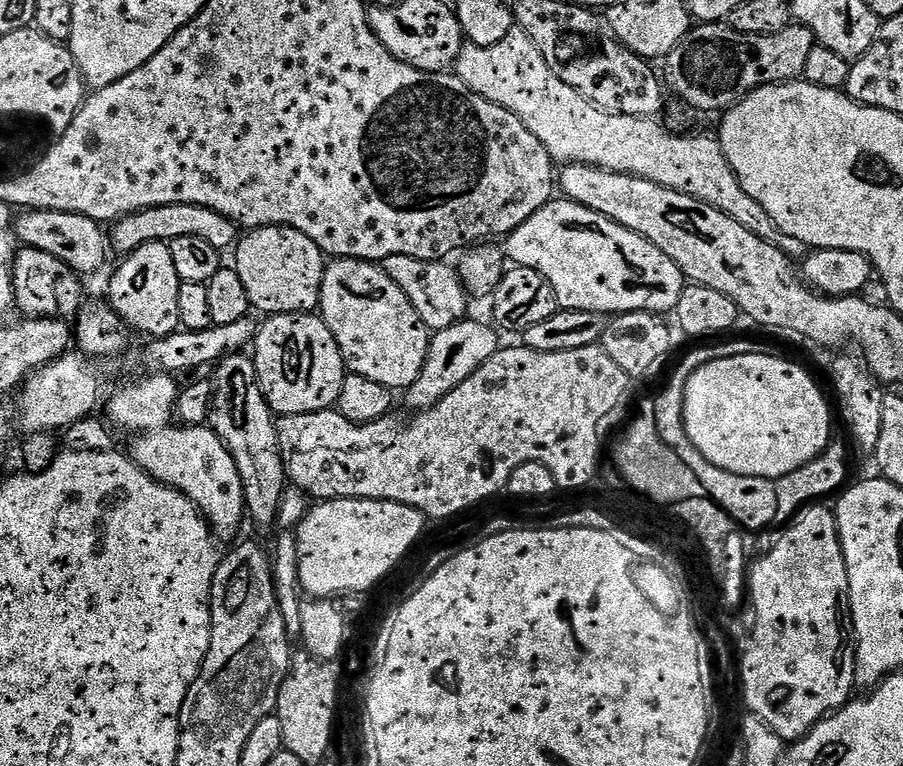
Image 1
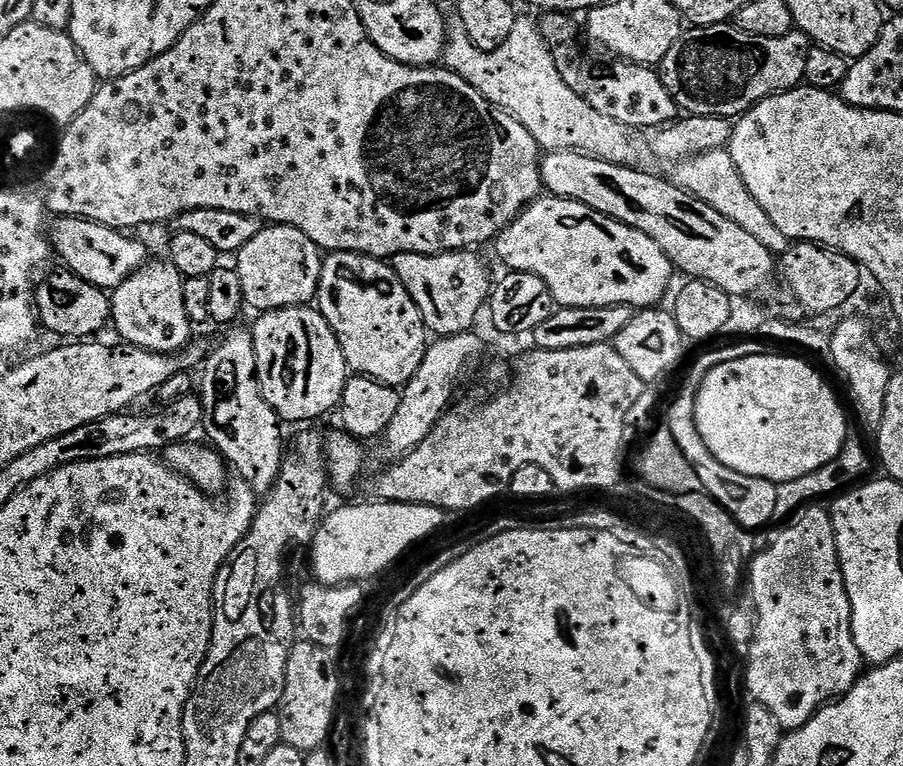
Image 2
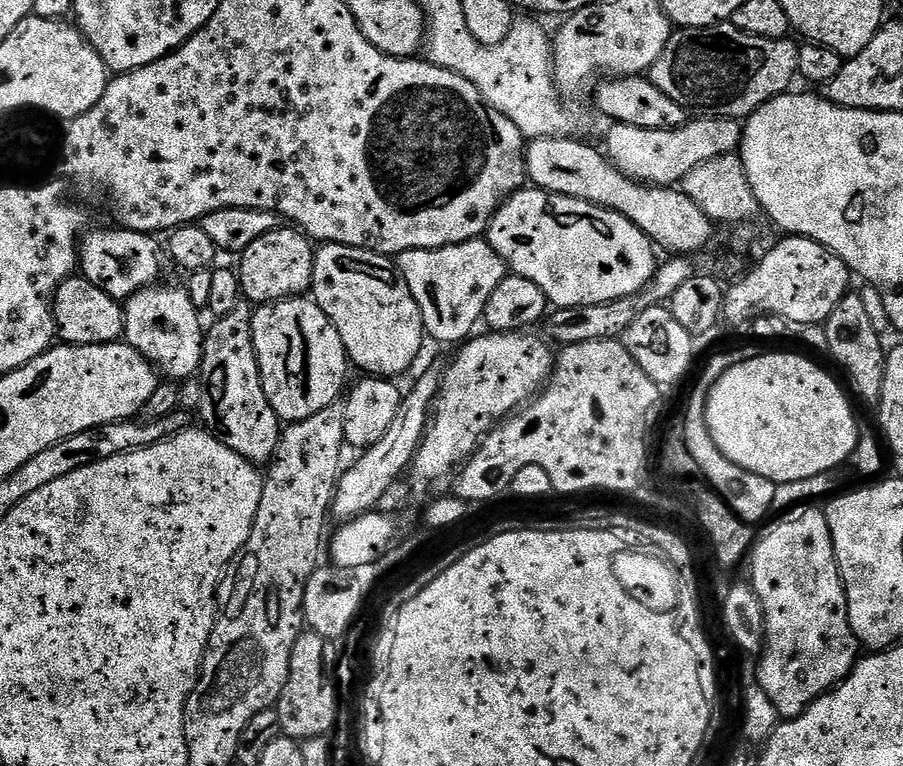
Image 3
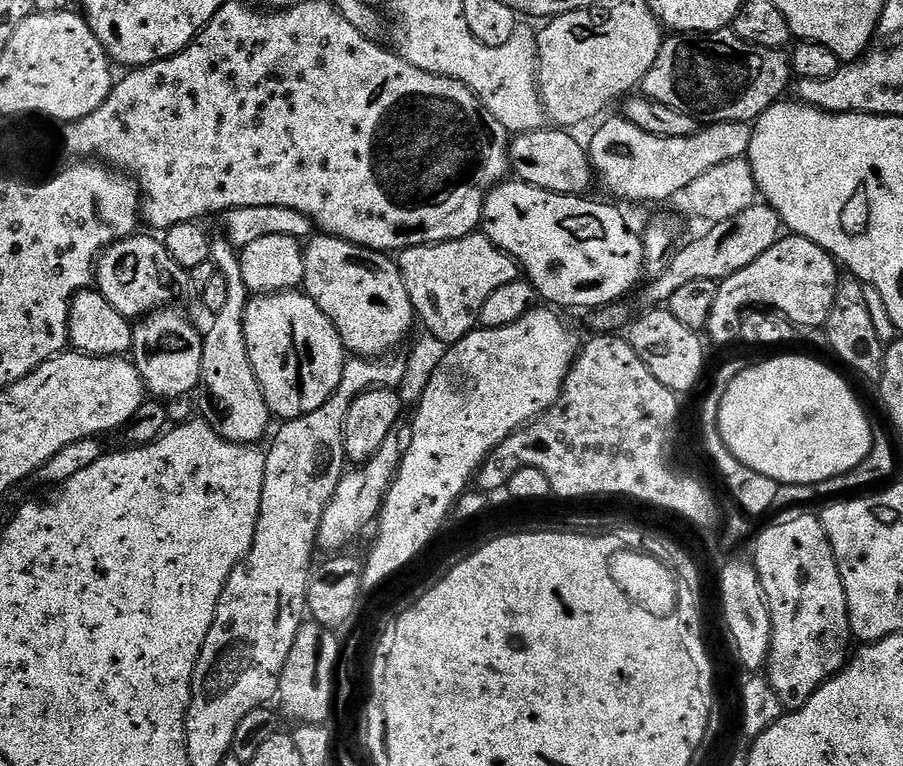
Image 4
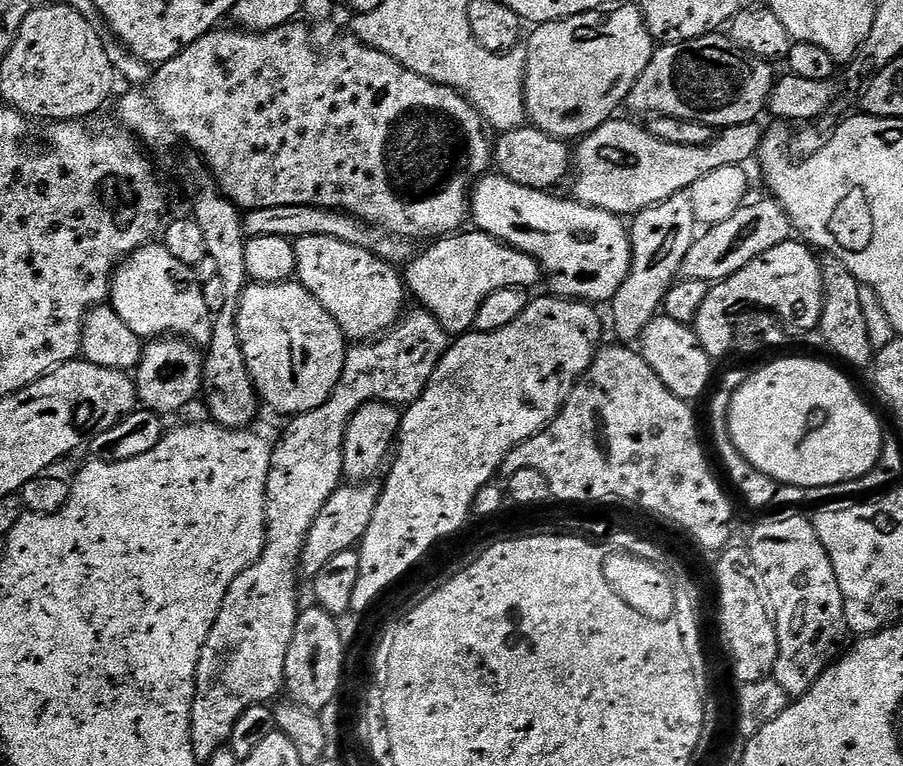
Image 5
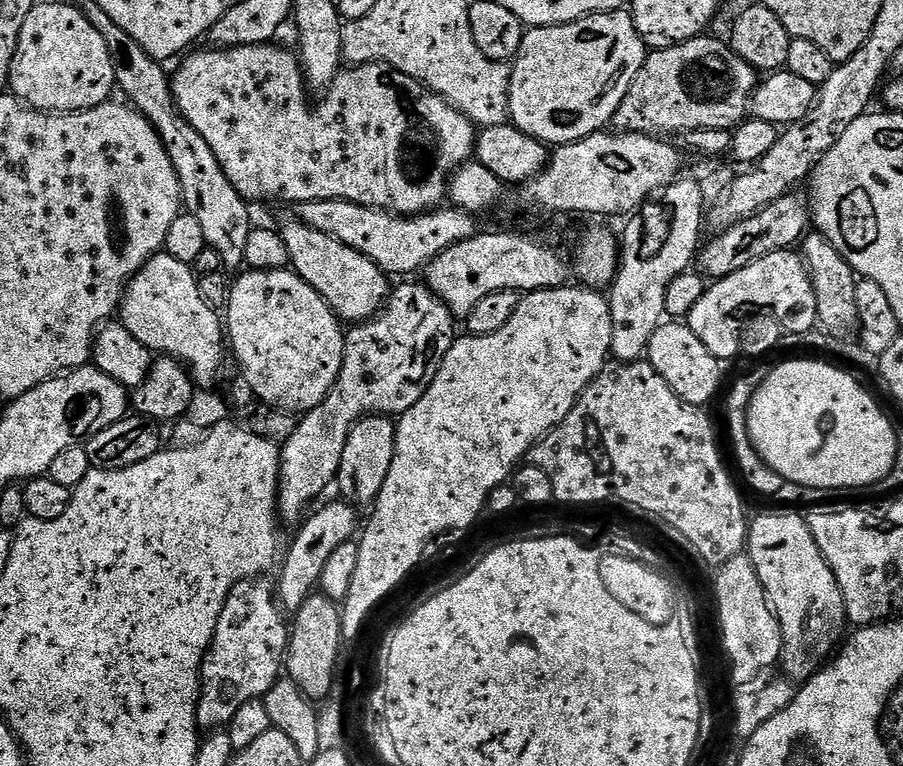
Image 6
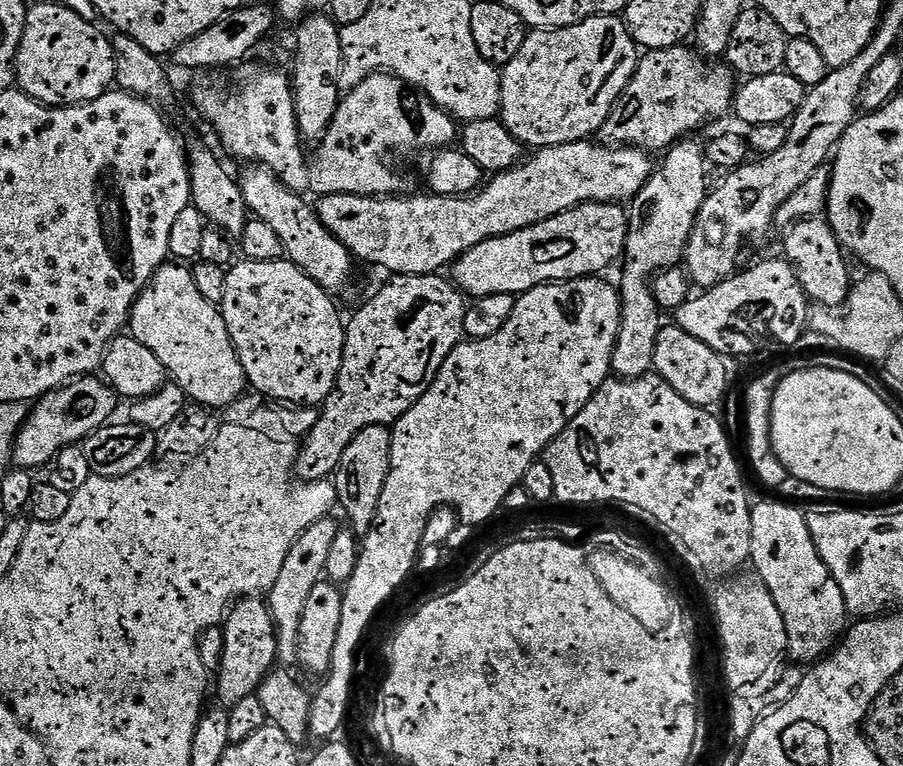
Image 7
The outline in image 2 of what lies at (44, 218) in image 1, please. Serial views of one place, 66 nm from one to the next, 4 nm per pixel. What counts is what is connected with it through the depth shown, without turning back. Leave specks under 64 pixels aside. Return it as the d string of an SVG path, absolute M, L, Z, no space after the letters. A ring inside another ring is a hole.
M62 216L53 219L50 224L50 243L55 255L60 255L60 260L67 271L78 278L90 282L94 286L111 290L117 288L130 273L138 271L142 264L148 263L150 253L140 240L135 240L135 235L119 228L102 226L93 220L85 220L82 216Z

